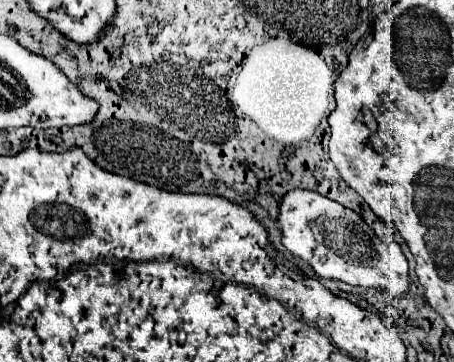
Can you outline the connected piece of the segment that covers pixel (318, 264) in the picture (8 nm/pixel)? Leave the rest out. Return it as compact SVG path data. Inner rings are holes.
M292 189L280 197L276 221L282 231L282 245L294 257L304 259L318 277L360 287L382 287L390 297L408 291L408 261L400 245L380 239L356 211L342 203L310 189Z

